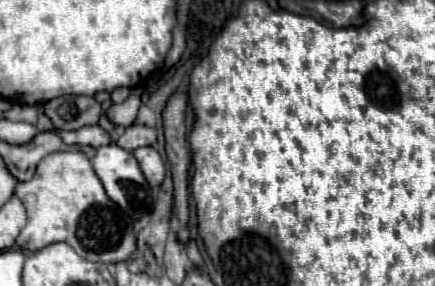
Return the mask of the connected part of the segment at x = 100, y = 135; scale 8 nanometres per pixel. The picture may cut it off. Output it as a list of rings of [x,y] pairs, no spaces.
[[[83,126],[79,130],[71,130],[71,132],[63,132],[63,130],[57,130],[57,134],[63,138],[65,144],[87,144],[87,146],[93,146],[93,148],[99,148],[99,146],[105,146],[111,142],[109,134],[99,126]]]

